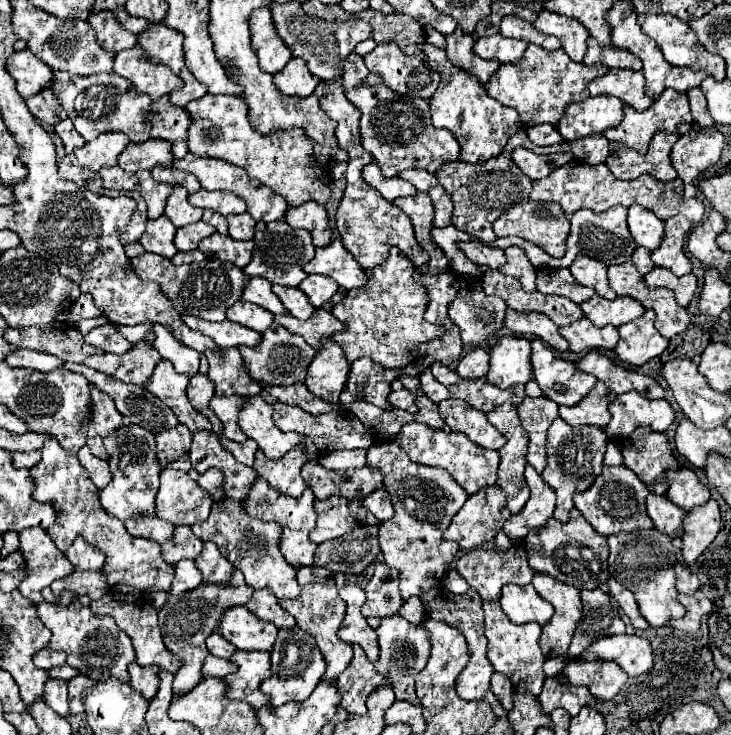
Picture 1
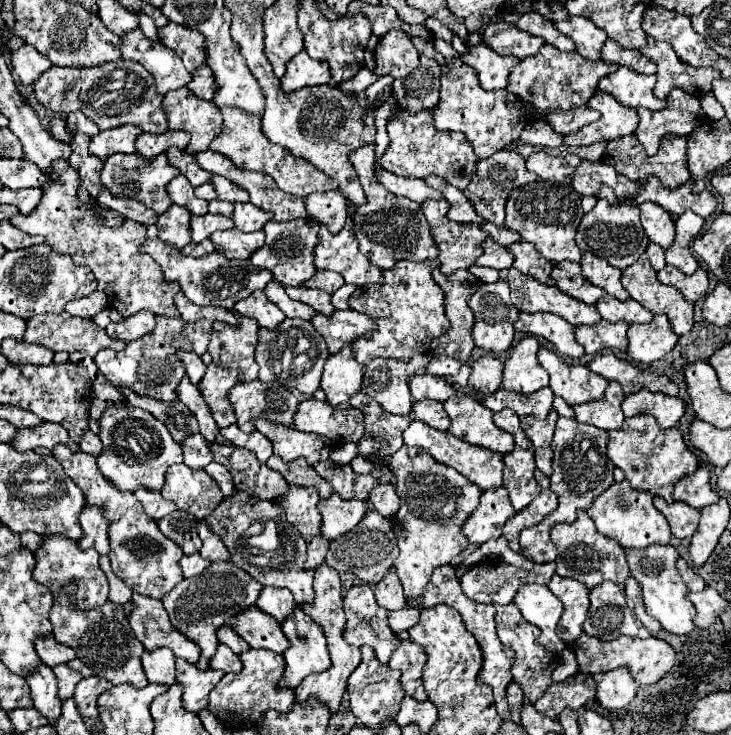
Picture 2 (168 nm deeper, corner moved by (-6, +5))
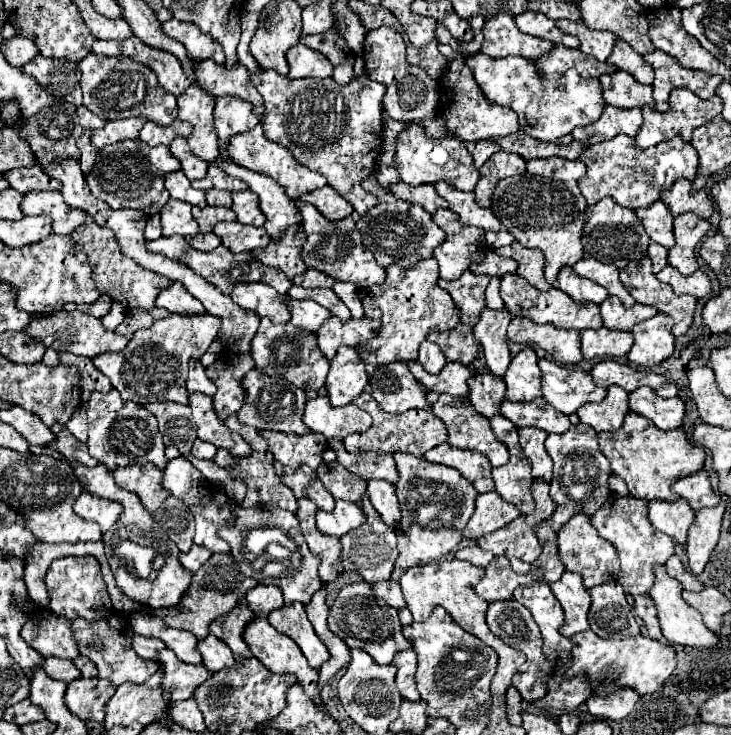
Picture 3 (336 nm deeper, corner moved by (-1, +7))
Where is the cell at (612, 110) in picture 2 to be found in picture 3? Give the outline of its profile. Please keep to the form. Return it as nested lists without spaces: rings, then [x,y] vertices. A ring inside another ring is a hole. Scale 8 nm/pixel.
[[[606,105],[604,113],[598,121],[594,121],[588,127],[578,127],[572,131],[572,137],[580,143],[592,145],[598,141],[608,141],[620,133],[636,137],[638,129],[642,125],[642,111],[640,109],[620,109],[620,107],[612,107]]]

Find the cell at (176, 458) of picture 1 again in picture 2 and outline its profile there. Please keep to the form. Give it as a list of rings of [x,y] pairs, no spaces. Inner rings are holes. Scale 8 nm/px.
[[[199,433],[197,435],[189,435],[183,441],[181,447],[183,447],[183,457],[185,457],[183,463],[189,465],[191,469],[203,469],[213,461],[209,443]]]

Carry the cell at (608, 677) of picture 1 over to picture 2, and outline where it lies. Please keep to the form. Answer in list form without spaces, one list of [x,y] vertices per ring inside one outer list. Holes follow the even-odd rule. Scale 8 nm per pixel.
[[[623,667],[609,673],[593,675],[593,679],[597,681],[597,701],[609,711],[625,709],[639,689],[637,681],[631,679],[631,673]]]

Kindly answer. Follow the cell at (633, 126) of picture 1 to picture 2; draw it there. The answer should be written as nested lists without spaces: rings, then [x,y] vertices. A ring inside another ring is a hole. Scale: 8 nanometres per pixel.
[[[673,89],[667,107],[663,111],[647,111],[637,109],[639,113],[639,127],[635,137],[641,141],[649,155],[655,155],[661,139],[665,135],[679,135],[687,137],[703,119],[701,101],[681,89]]]

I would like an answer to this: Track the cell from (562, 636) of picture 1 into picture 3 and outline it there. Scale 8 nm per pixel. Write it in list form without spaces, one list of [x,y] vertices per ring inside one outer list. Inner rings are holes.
[[[568,573],[562,575],[558,581],[550,583],[550,589],[554,597],[560,601],[564,609],[564,625],[560,627],[560,633],[564,637],[572,637],[580,631],[590,629],[588,625],[588,607],[590,607],[590,593],[582,583],[582,575]]]

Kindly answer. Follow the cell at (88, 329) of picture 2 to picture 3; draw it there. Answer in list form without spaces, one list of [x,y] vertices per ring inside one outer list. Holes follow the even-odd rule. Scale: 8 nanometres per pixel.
[[[56,311],[52,315],[44,315],[40,319],[36,317],[28,323],[28,327],[24,331],[32,339],[40,341],[44,347],[50,347],[54,351],[70,351],[74,355],[82,355],[82,357],[90,357],[90,359],[100,353],[106,353],[106,351],[122,351],[130,339],[130,337],[104,329],[100,319],[94,319],[92,315],[82,313],[82,311]]]

